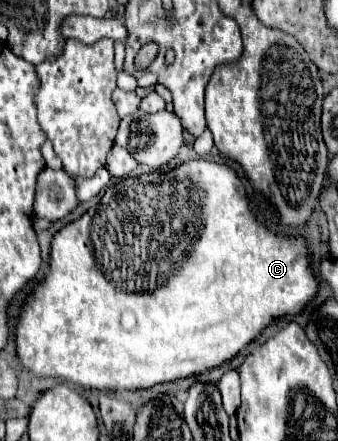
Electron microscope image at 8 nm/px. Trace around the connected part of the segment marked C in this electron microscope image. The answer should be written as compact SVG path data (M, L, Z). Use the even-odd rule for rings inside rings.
M186 161L180 167L166 173L148 173L140 177L124 179L124 189L114 189L112 203L90 207L80 219L64 225L52 239L50 271L42 283L34 287L34 293L24 301L20 317L16 321L16 357L20 365L36 377L64 377L76 385L98 391L124 391L124 389L148 389L158 383L176 381L188 375L200 375L206 369L218 367L224 361L240 353L272 319L286 313L298 315L302 307L316 295L318 283L310 269L306 243L302 239L290 239L272 233L256 221L248 207L246 187L238 179L236 171L212 161Z

